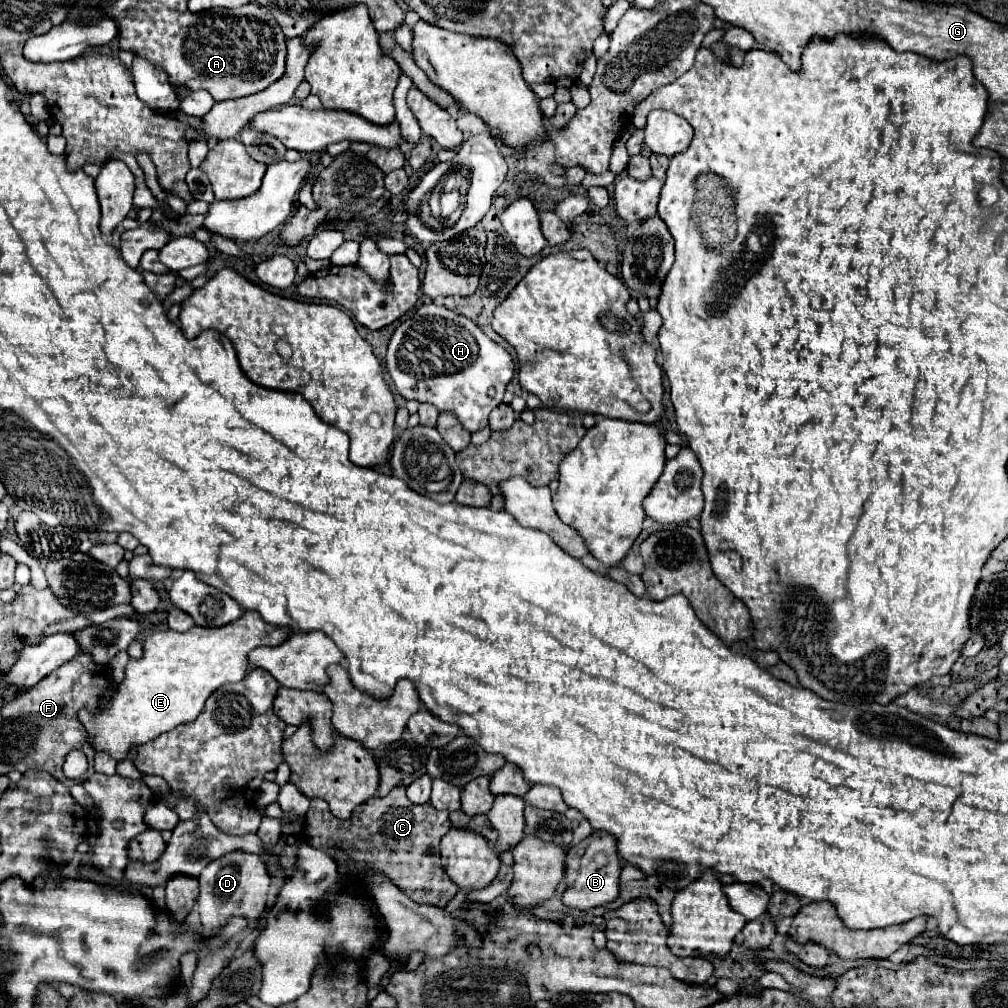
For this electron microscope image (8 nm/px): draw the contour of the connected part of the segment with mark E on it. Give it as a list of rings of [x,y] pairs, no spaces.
[[[247,611],[243,613],[241,619],[237,619],[231,625],[217,627],[217,629],[203,629],[203,627],[191,627],[187,633],[177,633],[177,631],[157,631],[145,637],[143,641],[143,655],[141,659],[129,659],[125,667],[125,677],[123,681],[115,687],[115,693],[111,695],[109,703],[101,705],[97,713],[91,711],[79,711],[79,721],[89,733],[89,743],[93,745],[95,751],[105,751],[115,761],[123,761],[129,757],[129,751],[133,747],[145,745],[147,741],[153,741],[161,733],[171,731],[173,727],[193,721],[207,697],[221,685],[225,683],[237,683],[241,681],[251,667],[247,665],[247,655],[261,645],[279,645],[287,637],[287,629],[279,629],[273,625],[267,625],[259,613]]]

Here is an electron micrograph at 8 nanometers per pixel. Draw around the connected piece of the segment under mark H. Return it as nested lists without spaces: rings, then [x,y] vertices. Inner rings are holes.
[[[423,303],[415,311],[415,315],[407,317],[391,335],[389,347],[387,347],[387,371],[399,391],[405,399],[415,399],[419,403],[431,403],[437,409],[451,409],[457,413],[463,427],[471,433],[487,427],[487,415],[491,409],[501,405],[505,385],[511,381],[515,373],[515,363],[507,349],[503,349],[499,343],[489,339],[469,317],[455,313],[443,305],[435,303]],[[495,387],[495,397],[489,397],[487,391]]]

